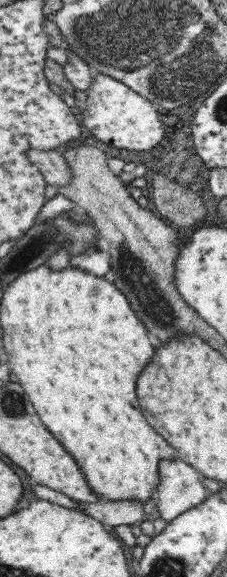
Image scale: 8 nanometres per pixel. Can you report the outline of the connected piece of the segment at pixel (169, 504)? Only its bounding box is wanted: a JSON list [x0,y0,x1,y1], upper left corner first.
[156,461,211,523]

